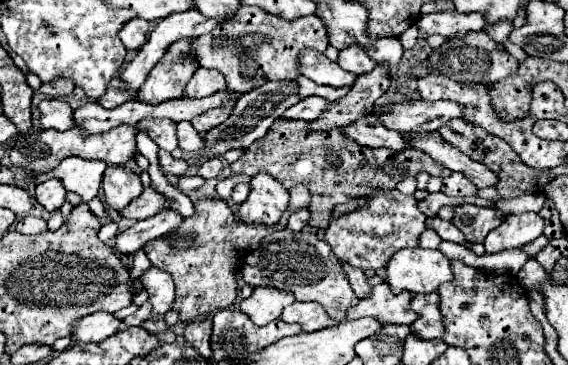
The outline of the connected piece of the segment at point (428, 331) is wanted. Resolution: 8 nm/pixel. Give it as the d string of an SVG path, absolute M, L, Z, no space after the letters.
M424 293L416 295L412 299L412 309L420 313L420 319L412 323L412 333L420 335L422 339L440 339L444 337L446 329L442 323L442 313L440 313L440 293Z

